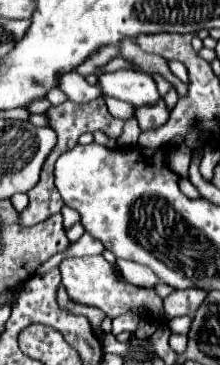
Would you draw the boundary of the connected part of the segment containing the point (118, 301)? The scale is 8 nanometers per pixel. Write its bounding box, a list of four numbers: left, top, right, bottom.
[60,255,168,323]

